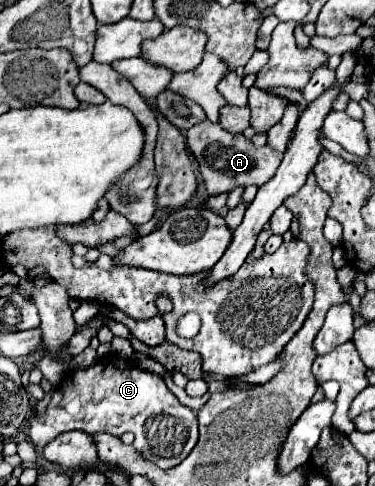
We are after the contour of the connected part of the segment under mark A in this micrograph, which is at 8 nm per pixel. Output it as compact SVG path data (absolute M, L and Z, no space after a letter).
M203 121L187 131L187 147L199 163L199 173L203 177L207 193L213 197L231 193L235 187L261 187L271 179L271 175L275 175L279 159L283 159L283 153L275 151L273 147L255 147L245 135L231 135L211 121Z

